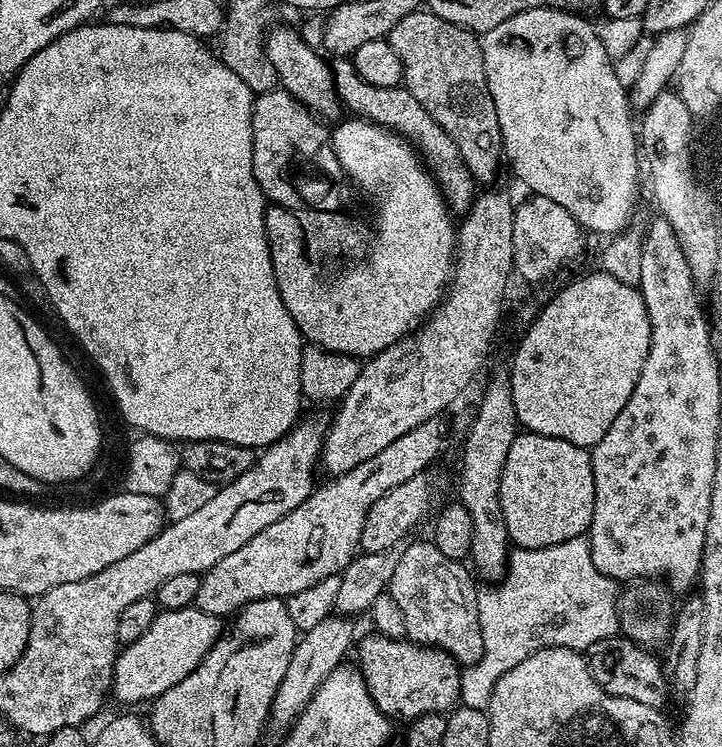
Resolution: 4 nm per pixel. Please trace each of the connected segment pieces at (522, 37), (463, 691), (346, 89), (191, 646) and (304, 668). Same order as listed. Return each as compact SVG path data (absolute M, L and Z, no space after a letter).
M531 8L522 14L514 14L514 18L506 18L502 26L494 26L494 30L483 33L484 66L486 82L489 83L490 94L494 98L494 107L498 112L498 123L501 127L501 138L504 143L503 155L507 163L512 163L512 172L525 184L529 193L550 198L550 202L558 202L580 223L580 227L589 233L597 232L603 238L611 238L629 227L632 210L636 206L636 191L642 188L642 160L638 155L638 128L632 124L634 109L630 103L629 93L619 82L613 68L613 57L604 47L601 33L596 33L587 24L583 15L565 12L563 8Z
M584 536L570 538L570 542L562 542L558 546L550 546L549 548L513 547L508 557L508 570L504 573L504 579L499 581L495 586L481 587L479 591L477 591L476 597L478 598L478 626L482 630L482 646L484 647L484 653L477 664L471 664L465 667L460 674L459 703L470 710L487 709L490 698L492 697L492 687L496 685L498 678L502 678L502 674L506 674L506 670L514 670L514 666L518 666L518 662L526 662L526 658L530 658L530 654L534 654L543 648L575 648L577 650L586 650L590 646L594 646L598 642L602 642L606 638L615 636L620 632L617 581L612 580L606 574L602 574L598 570L598 566L594 566L594 558L590 554L590 546Z
M336 58L331 61L332 77L336 92L340 95L340 103L345 109L348 108L353 117L369 120L389 128L392 132L398 133L403 140L408 141L416 149L424 167L432 173L435 182L440 187L440 193L444 195L444 202L448 206L449 213L467 214L472 209L478 195L478 185L472 179L466 162L462 160L459 148L450 138L446 130L438 124L426 112L425 107L410 90L405 86L399 88L387 88L386 86L370 86L356 73L356 67L352 65L351 59Z
M195 606L169 612L157 611L150 630L134 642L119 649L116 663L112 666L111 695L124 704L136 704L139 700L151 702L170 686L182 682L206 658L214 642L222 635L221 617L204 613Z
M333 614L322 622L318 622L318 626L314 626L314 630L303 633L297 639L296 649L290 658L290 666L286 666L286 678L282 678L282 682L274 694L270 713L273 725L276 723L280 730L291 726L300 717L302 710L318 690L318 686L322 686L322 682L339 664L345 663L347 656L344 655L351 648L353 651L354 641L358 636L358 631L356 632L356 628L352 624L355 623L349 617Z

